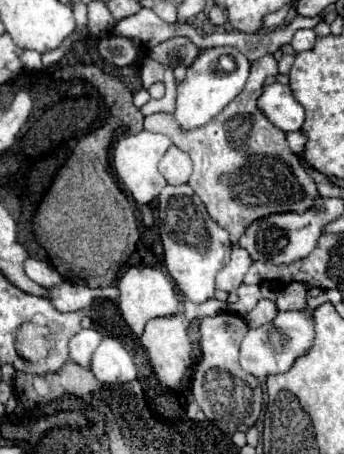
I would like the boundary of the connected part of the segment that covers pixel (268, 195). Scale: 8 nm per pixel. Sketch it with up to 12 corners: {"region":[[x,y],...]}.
{"region":[[272,55],[212,121],[180,131],[188,183],[236,243],[256,219],[320,197],[286,133],[258,109]]}

